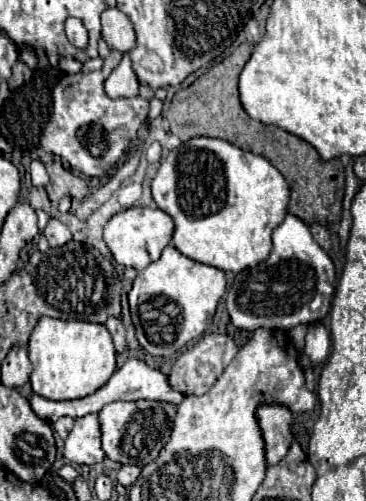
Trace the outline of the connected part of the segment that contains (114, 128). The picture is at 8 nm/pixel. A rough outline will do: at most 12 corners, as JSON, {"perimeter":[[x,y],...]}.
{"perimeter":[[119,62],[65,74],[41,148],[83,176],[105,174],[149,114],[109,98]]}

